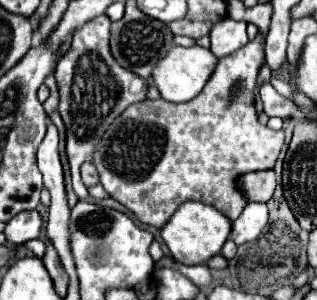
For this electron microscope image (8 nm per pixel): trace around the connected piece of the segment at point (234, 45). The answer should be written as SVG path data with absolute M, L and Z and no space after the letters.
M225 18L219 24L215 24L215 28L211 30L211 52L217 58L237 52L247 42L249 42L249 38L247 38L247 24L245 22Z

